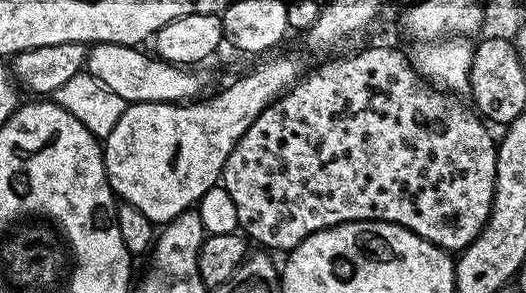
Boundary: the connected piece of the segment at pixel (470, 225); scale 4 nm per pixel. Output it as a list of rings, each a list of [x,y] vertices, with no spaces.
[[[372,45],[350,57],[328,61],[311,73],[312,70],[301,77],[289,93],[281,95],[270,107],[266,107],[266,111],[262,111],[262,115],[258,115],[258,119],[254,119],[254,123],[250,123],[250,131],[238,139],[234,151],[230,151],[230,159],[226,159],[222,184],[226,191],[230,191],[234,207],[238,207],[238,223],[244,236],[255,244],[257,241],[260,244],[257,246],[268,251],[291,251],[310,235],[332,229],[335,225],[345,225],[348,221],[385,221],[414,231],[414,235],[434,243],[439,249],[463,251],[484,229],[494,199],[497,142],[494,137],[492,141],[488,134],[489,126],[471,108],[463,109],[453,94],[425,81],[413,69],[411,60],[405,54],[403,57],[398,50],[387,49],[384,45]]]

